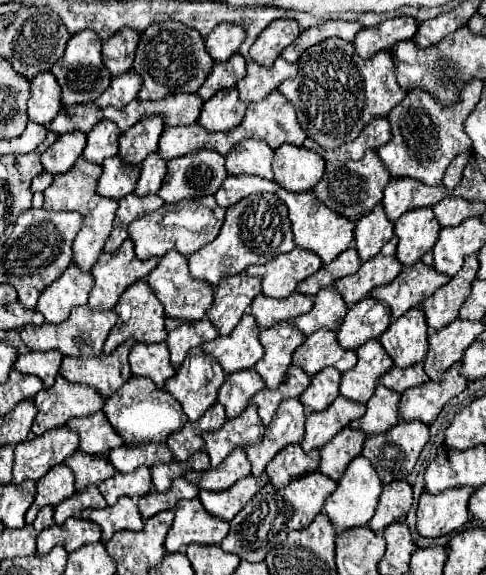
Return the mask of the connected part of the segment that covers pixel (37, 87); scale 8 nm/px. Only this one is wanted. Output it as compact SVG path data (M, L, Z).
M40 72L30 80L30 98L28 98L28 116L36 124L48 124L60 112L60 86L52 72Z

